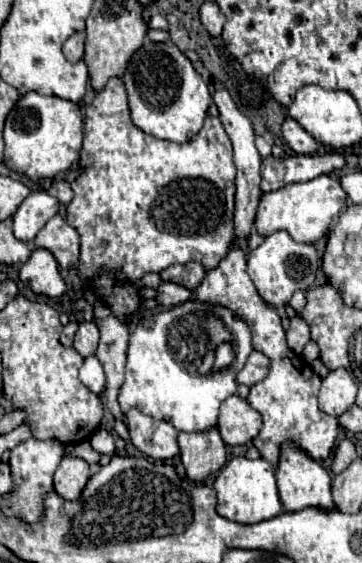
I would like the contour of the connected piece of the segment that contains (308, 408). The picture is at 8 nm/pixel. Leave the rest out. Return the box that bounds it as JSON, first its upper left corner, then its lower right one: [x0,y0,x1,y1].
[192,242,338,468]

